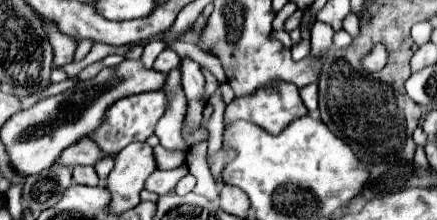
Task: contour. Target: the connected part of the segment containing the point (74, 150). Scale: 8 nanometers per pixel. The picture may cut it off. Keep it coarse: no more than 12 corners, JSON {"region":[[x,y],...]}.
{"region":[[89,137],[65,147],[57,163],[93,165],[105,155]]}

